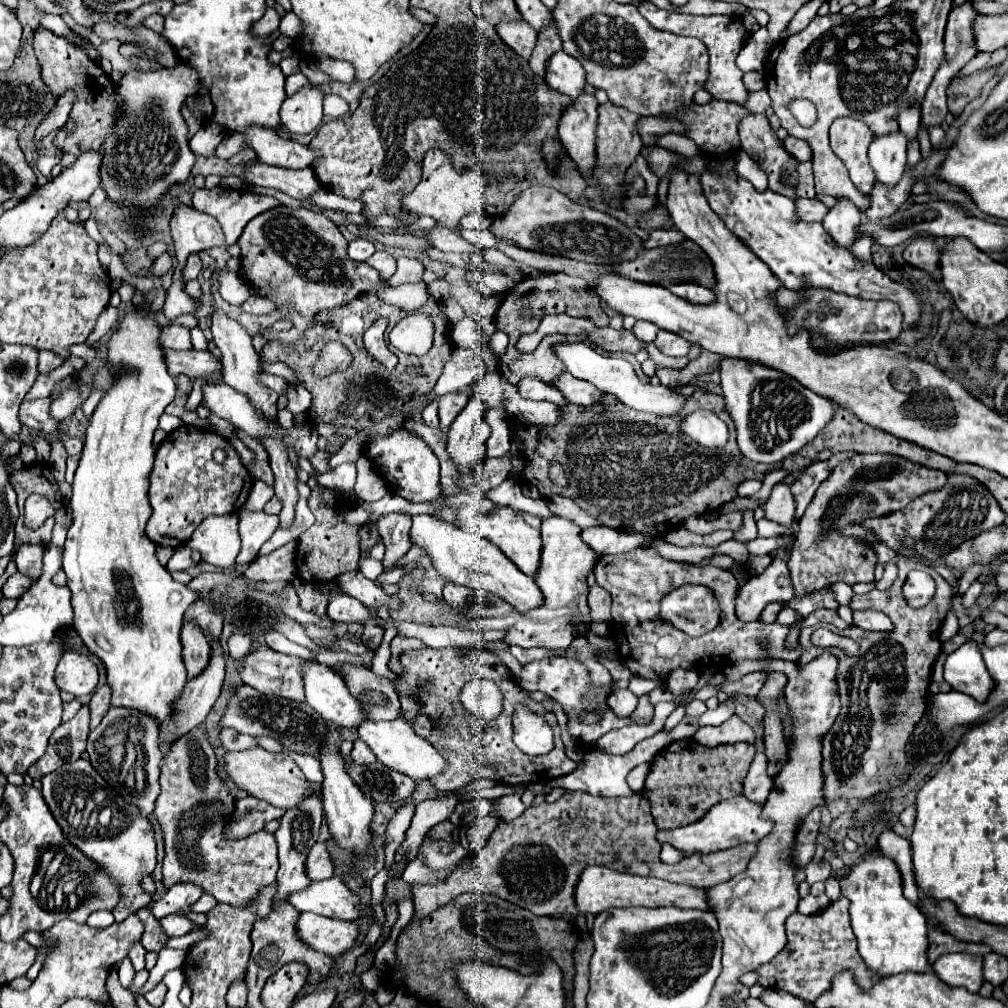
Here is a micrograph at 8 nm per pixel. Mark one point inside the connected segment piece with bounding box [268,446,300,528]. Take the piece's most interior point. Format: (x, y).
(285, 486)

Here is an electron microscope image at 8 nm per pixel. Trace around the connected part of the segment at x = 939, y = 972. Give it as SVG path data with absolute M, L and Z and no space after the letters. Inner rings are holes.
M944 954L932 964L932 970L944 984L962 986L976 994L984 982L980 964L982 964L982 956Z

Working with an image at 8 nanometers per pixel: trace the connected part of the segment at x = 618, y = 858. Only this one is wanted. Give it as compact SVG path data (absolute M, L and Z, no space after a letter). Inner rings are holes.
M568 792L552 804L544 802L527 808L512 822L500 822L488 844L476 854L472 868L464 872L456 870L444 884L414 884L412 896L416 916L430 914L462 892L476 892L496 894L536 916L574 914L580 920L578 928L588 932L584 914L576 910L572 898L576 878L588 864L602 864L618 872L654 876L694 888L712 888L744 872L758 852L756 844L744 842L728 850L688 854L682 862L668 866L660 860L656 832L658 828L650 816L650 802L638 794L630 798L600 798L584 792Z

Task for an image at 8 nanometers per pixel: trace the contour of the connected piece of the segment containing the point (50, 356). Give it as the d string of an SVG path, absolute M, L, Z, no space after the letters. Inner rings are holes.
M40 350L38 358L38 371L48 373L50 370L57 368L64 362L64 359L50 351Z

